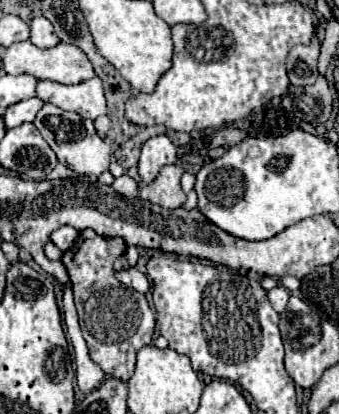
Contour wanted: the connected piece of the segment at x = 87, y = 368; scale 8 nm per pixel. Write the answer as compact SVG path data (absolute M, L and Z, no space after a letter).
M63 283L63 313L65 313L65 325L67 325L67 337L71 339L75 347L75 363L77 363L77 385L83 393L95 391L103 381L105 375L99 365L95 365L89 359L85 339L81 337L81 329L77 323L77 311L75 311L75 301L71 293L71 283Z

